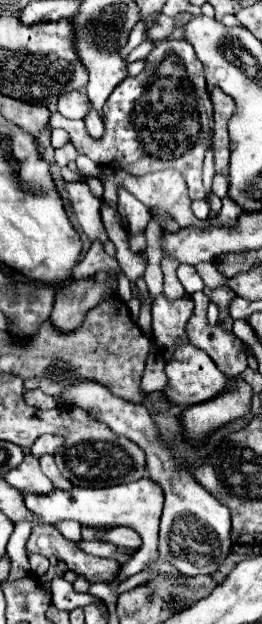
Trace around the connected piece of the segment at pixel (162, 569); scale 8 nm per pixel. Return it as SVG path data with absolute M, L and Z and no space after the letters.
M142 478L138 482L130 484L120 484L120 486L110 486L110 488L72 488L72 490L60 490L54 488L48 494L34 494L28 492L24 494L26 506L34 512L40 514L42 520L76 520L86 526L128 526L136 530L142 536L142 542L148 546L148 554L134 554L128 564L124 564L120 576L116 582L110 582L110 588L116 590L122 580L126 580L132 574L138 574L144 570L144 566L152 566L156 574L174 574L180 576L170 564L166 562L156 562L156 548L158 548L158 524L160 524L160 514L162 514L162 502L164 502L164 492L162 488L148 480Z

